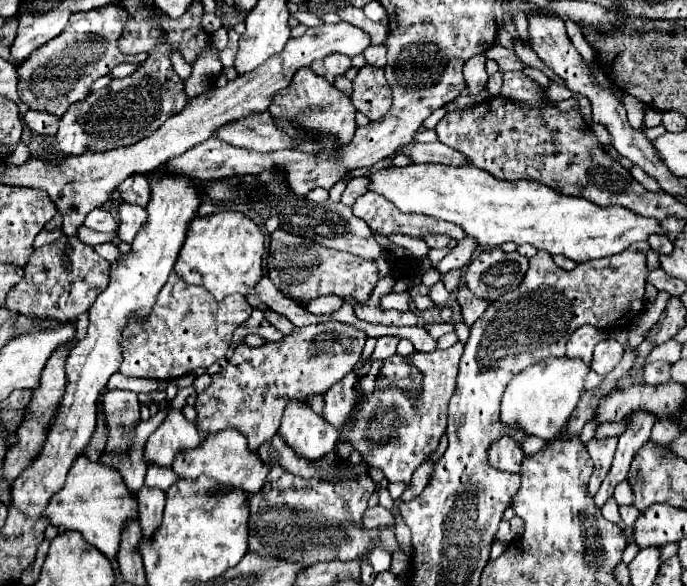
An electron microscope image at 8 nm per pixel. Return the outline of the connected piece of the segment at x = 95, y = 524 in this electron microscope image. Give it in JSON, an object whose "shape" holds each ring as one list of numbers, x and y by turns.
{"shape":[[83,454,73,462,65,486,49,500,43,512,43,518,51,526,81,532,83,540,101,550,109,560,115,560,121,528,125,526,125,520,133,516,137,516,137,500,127,490,119,470,103,462,93,462]]}

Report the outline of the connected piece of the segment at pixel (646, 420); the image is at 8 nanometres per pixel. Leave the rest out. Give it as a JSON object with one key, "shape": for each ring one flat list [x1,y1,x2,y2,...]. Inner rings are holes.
{"shape":[[637,408,629,414,629,424,627,424,625,432,619,436,613,466,611,466,607,478,603,480,599,492,595,494,595,504,597,506,603,506,605,500,609,496,613,496,613,488,627,478,631,458,637,454,641,444,645,444,649,440,651,428,653,428,655,422,657,422,657,416,647,414,643,408]]}

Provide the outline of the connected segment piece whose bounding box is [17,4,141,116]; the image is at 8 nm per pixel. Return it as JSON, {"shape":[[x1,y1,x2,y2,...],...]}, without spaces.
{"shape":[[109,4,109,6,103,6,103,8,97,8,97,10,89,10,89,12,77,12,71,16,69,24,65,26,65,30,55,36,53,40,49,40,45,46,37,48,27,60,25,64,21,64,17,68,19,72,19,88,21,88,21,100,25,100,25,104,33,110,43,110,43,112,49,112,49,114,55,114,55,116,63,116,63,112,83,100,87,94,89,94,89,86,101,78,101,76,107,76,109,70,121,62,139,62,137,56,141,54,135,54,135,56,127,56,127,54,121,54,117,50,117,40,121,36,121,32,125,30,125,20,127,20,127,14,117,8,117,4]]}

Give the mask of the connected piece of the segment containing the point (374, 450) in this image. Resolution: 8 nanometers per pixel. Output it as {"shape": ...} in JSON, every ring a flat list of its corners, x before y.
{"shape":[[457,342,447,350,409,354,409,364,415,364,423,372,423,388,417,396,417,402,413,402,413,394,405,390,375,388,373,394,361,404,357,426,351,432,351,444,363,454,365,462,379,468,389,482,409,484,415,468,437,450,447,428,447,404,457,386,455,382,461,352,463,344]]}

